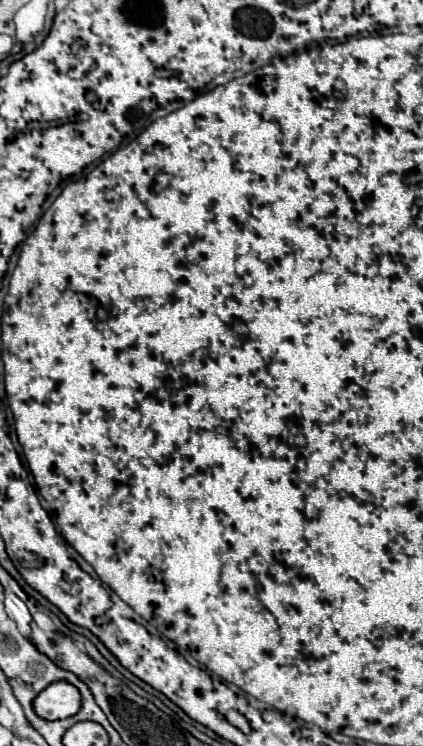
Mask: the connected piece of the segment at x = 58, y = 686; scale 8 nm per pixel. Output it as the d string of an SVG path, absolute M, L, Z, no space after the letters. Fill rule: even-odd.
M67 682L49 684L33 700L33 710L43 720L63 720L79 712L79 690Z

